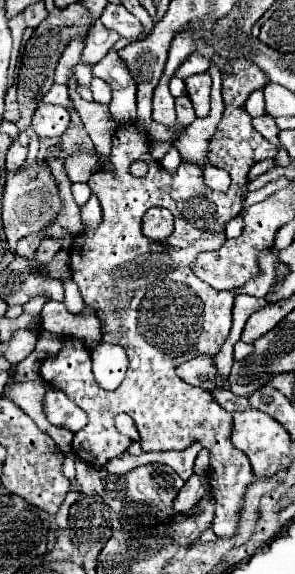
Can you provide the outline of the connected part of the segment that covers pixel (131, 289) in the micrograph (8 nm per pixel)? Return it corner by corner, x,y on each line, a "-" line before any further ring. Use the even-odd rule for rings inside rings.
236,59
236,61
232,61
232,69
234,69
232,73
224,75
224,83
222,83
222,97
224,97
226,109
224,109
222,121
220,121
220,125
218,125
218,129
216,129
216,133
210,141
210,147
208,147
210,163
214,167
226,169
232,177
232,185
224,195
206,187
206,183
202,179
202,169
192,165
192,163
180,163
178,171
174,175
168,175
160,167
158,161
152,161
150,151
148,151
148,143
146,143
146,135
140,133
136,127
118,127
116,129
116,133
112,137
112,153
110,153
110,163
112,163
114,171
96,171
88,181
92,193
96,193
98,199
100,199
104,221
100,223
98,229
82,231
74,237
74,245
72,245
72,251
70,251
70,269
72,269
72,279
78,283
78,289
82,293
84,303
90,305
90,307
86,305
78,315
98,315
98,319
102,323
102,341
118,343
128,353
130,367
126,371
122,385
114,391
104,391
96,383
92,369
90,369
90,351
86,347
86,341
80,339
80,337
74,337
74,335
64,337
62,349
54,357
44,359
42,367
40,367
40,377
50,387
64,391
88,415
88,425
84,429
80,429
78,433
74,433
74,441
72,441
72,451
76,455
80,455
80,459
84,459
88,465
104,467
110,459
122,455
132,445
132,439
122,435
112,425
112,417
118,411
128,413
136,421
138,431
142,435
142,449
144,451
186,449
186,447
190,447
192,441
200,441
204,447
208,447
210,449
208,479
210,479
212,495
214,495
214,501
216,501
216,515
214,515
212,527
214,527
214,533
218,537
232,537
236,533
238,511
242,507
244,489
254,481
252,467
250,467
250,461
246,459
246,455
242,455
230,441
232,415
226,409
222,409
210,397
210,393
206,389
188,385
182,379
178,379
174,369
180,363
184,363
184,361
188,361
196,355
202,355
202,353
212,355
212,353
220,351
220,347
226,341
230,327
232,327
232,301
234,301
234,295
236,295
234,292
249,292
250,296
264,298
270,291
272,283
274,283
274,267
276,267
276,259
278,259
274,249
259,255
258,265
262,275
232,291
216,291
214,287
210,287
208,283
198,279
192,271
192,261
200,253
220,249
220,245
226,239
226,235
224,235
226,223
240,215
240,211
244,207
246,193
248,193
246,185
248,185
250,167
254,163
262,161
262,159
276,157
276,153
278,153
278,147
272,145
268,139
264,139
252,127
252,117
244,111
244,101
248,99
248,95
256,89
262,89
268,83
268,77
258,67
254,67
254,63
250,63
250,61
-
134,161
146,161
150,165
150,171
146,173
146,177
134,177
130,173
130,165
-
156,205
170,209
170,213
174,215
174,231
164,241
144,239
142,229
140,229
144,213
148,211
148,207
156,207

